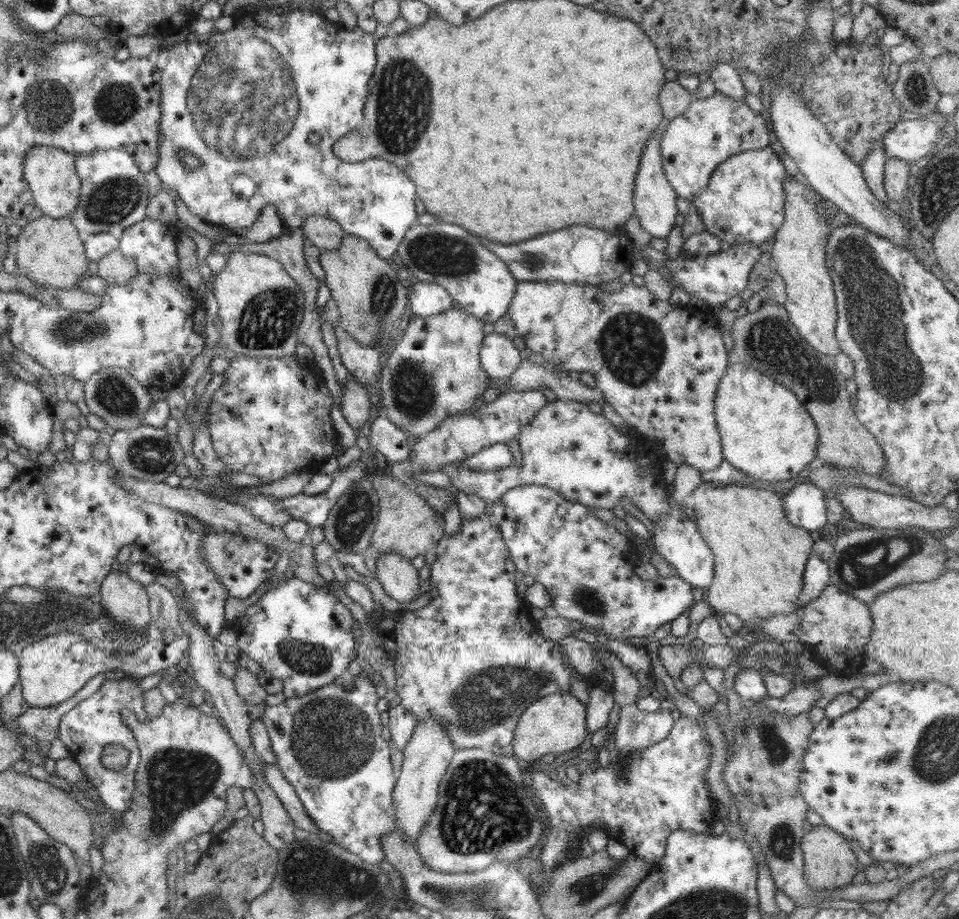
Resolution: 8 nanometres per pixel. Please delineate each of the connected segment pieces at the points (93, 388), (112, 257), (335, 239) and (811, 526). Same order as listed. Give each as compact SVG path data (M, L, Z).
M120 367L103 368L93 374L87 381L85 381L84 389L85 401L89 412L100 416L106 421L106 426L118 430L133 430L139 428L140 425L145 424L145 414L148 407L153 403L150 400L150 395L145 386L142 386L127 370Z
M112 249L98 261L97 275L109 285L126 284L138 272L136 261L126 258L120 249Z
M310 215L304 218L302 233L309 238L314 246L322 251L333 251L339 247L346 232L333 220L320 215Z
M812 482L796 484L783 496L784 515L798 528L831 533L826 516L824 492Z

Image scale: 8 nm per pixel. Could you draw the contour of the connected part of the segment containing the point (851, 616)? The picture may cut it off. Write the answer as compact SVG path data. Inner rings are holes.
M831 583L817 599L806 602L801 614L799 640L806 648L825 659L839 673L848 662L856 661L861 667L863 646L868 644L873 627L869 605L842 592Z

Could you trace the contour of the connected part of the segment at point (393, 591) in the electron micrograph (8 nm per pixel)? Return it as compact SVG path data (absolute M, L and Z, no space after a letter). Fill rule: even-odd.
M396 553L376 556L376 576L386 594L396 602L413 601L418 597L419 572L409 559Z

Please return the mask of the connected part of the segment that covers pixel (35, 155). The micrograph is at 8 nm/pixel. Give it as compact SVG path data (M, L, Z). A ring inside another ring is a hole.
M32 147L24 159L23 177L28 183L36 207L40 208L44 215L64 218L76 210L81 182L75 169L72 153L54 147Z

